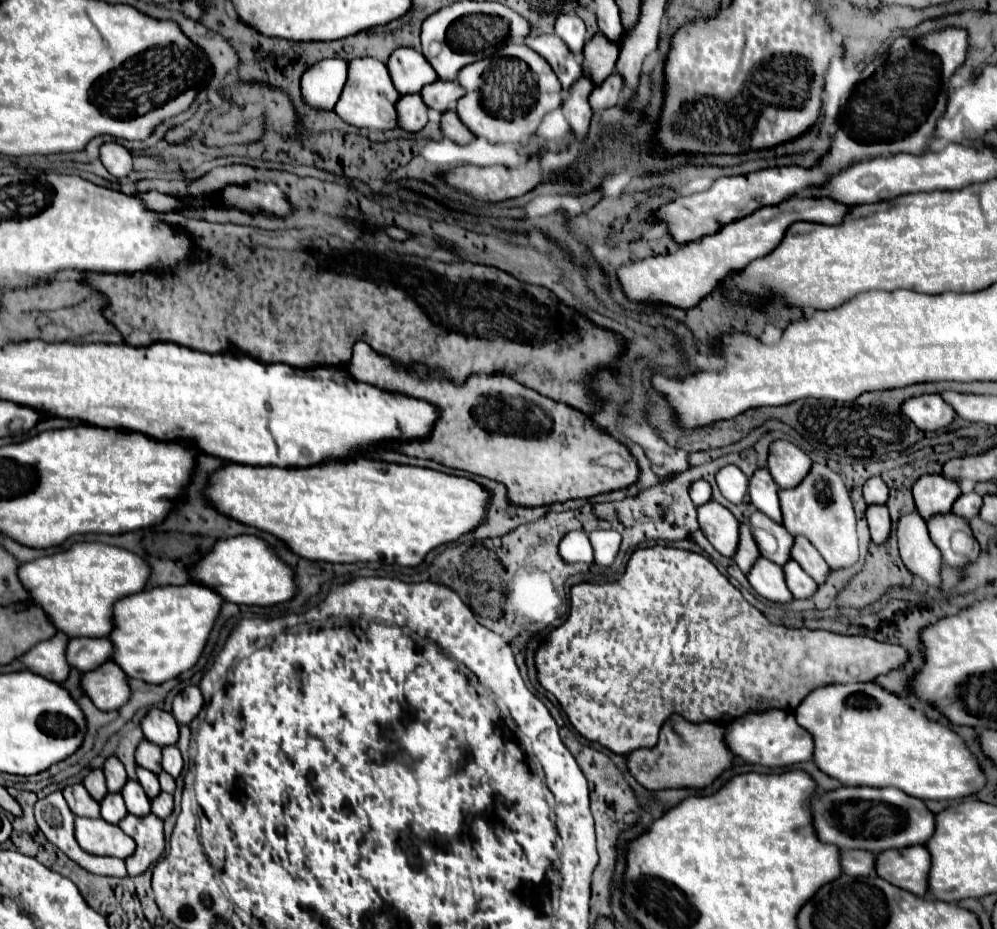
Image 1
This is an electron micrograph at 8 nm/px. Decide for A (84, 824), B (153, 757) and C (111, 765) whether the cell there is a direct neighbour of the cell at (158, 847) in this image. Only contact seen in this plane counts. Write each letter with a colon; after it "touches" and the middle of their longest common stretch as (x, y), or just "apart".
A: touches (129, 837)
B: apart
C: apart

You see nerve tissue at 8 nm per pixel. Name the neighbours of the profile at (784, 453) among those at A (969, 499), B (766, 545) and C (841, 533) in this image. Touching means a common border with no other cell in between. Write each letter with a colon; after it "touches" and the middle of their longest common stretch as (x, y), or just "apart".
A: apart
B: apart
C: touches (801, 480)

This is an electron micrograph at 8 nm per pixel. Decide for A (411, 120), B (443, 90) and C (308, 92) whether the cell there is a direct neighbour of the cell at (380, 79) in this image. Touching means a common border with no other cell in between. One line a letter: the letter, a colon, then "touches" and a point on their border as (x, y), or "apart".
A: touches (395, 110)
B: apart
C: touches (342, 85)

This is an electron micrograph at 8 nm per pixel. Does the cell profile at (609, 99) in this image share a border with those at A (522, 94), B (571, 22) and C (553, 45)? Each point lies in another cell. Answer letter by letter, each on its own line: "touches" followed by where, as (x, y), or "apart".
A: apart
B: apart
C: apart

